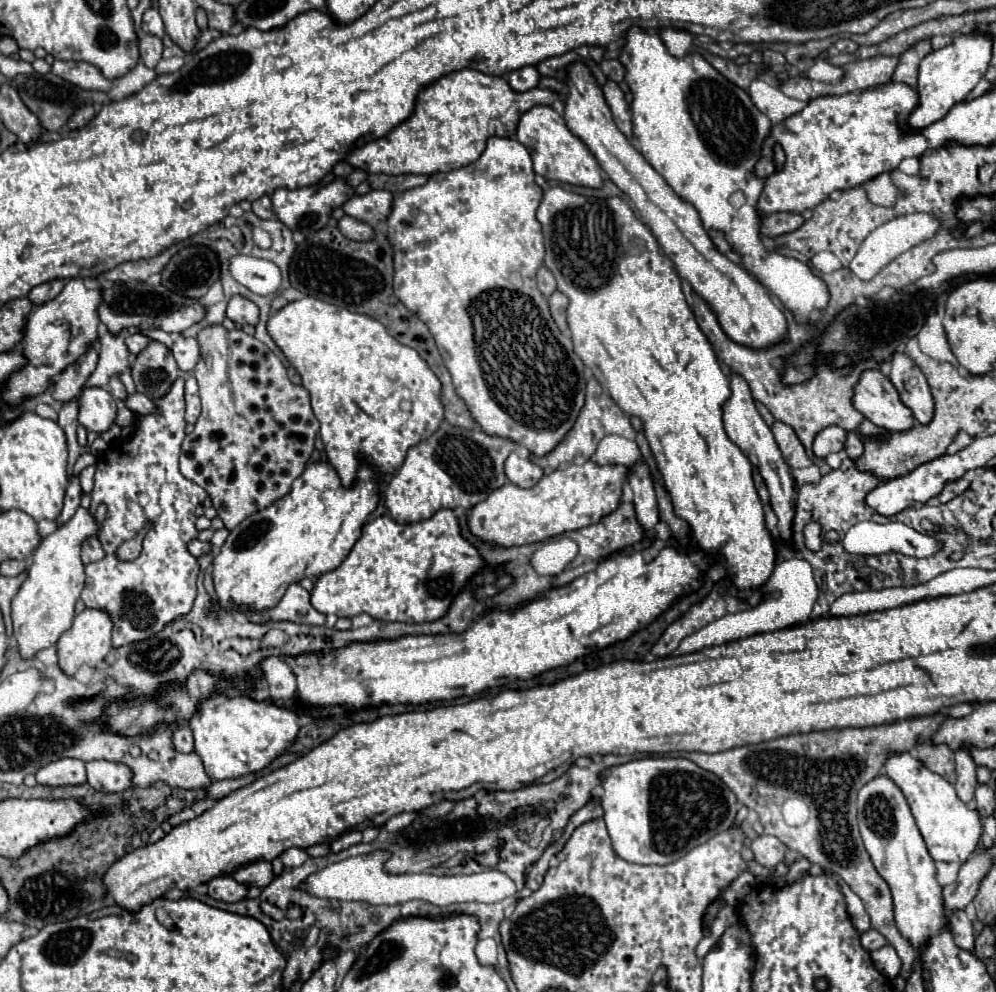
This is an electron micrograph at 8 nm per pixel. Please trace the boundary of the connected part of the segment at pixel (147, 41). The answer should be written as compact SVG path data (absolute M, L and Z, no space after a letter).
M144 35L140 39L140 59L148 69L154 69L162 59L162 41L154 35Z

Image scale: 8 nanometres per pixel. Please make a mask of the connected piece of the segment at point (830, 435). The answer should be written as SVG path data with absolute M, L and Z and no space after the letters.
M826 427L814 439L814 445L812 445L814 455L824 459L828 453L842 451L844 441L846 441L846 431L844 429L840 429L840 427Z

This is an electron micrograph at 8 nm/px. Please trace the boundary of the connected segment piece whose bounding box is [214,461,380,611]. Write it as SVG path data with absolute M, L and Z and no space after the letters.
M310 463L306 471L292 483L288 495L274 501L270 507L246 517L238 527L230 531L220 553L214 557L214 589L220 597L220 605L228 607L236 603L252 611L264 611L274 607L278 599L282 599L290 583L296 583L302 577L318 577L326 571L336 569L360 539L362 525L376 509L378 499L378 473L372 463L360 463L356 483L350 489L340 485L338 473L330 463Z

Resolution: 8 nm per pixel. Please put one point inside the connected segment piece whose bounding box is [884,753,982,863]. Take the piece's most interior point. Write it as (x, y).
(951, 830)

